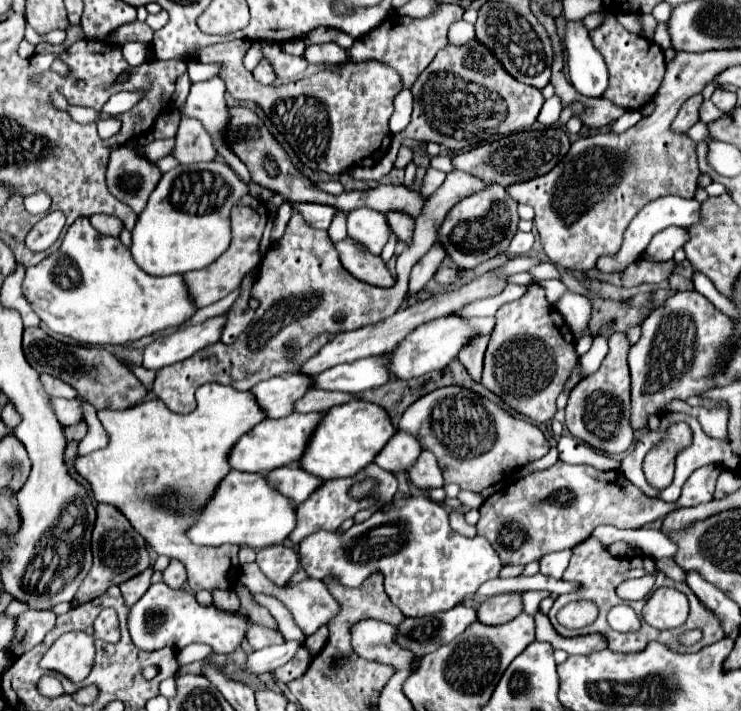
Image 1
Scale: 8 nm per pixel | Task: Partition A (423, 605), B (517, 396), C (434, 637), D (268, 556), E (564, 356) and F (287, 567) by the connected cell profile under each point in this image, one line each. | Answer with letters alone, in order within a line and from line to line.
A
B E
C
D F

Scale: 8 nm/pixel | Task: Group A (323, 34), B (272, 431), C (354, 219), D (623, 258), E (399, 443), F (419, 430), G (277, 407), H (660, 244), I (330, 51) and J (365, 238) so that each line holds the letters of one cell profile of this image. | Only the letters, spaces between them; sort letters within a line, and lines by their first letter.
A
B
C J
D
E
F
G
H
I

